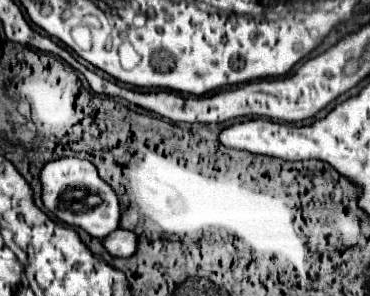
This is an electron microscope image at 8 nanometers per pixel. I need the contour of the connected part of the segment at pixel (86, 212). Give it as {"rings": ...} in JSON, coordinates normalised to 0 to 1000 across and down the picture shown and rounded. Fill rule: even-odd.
{"rings":[[[159,534],[111,574],[111,622],[116,622],[116,689],[138,709],[165,750],[192,764],[214,764],[235,777],[246,797],[284,804],[327,757],[327,696],[322,669],[305,635],[273,608],[262,568],[241,541],[219,534]]]}

